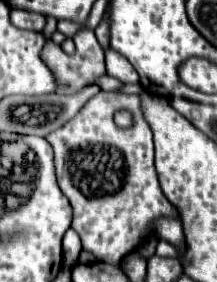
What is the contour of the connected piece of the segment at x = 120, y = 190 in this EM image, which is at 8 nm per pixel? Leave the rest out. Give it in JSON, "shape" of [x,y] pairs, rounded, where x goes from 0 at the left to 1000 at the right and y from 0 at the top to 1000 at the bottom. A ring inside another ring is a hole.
{"shape":[[[461,319],[442,340],[424,340],[424,348],[406,355],[406,369],[387,369],[387,383],[369,383],[369,397],[359,397],[332,426],[313,426],[313,440],[295,440],[295,454],[267,454],[258,468],[221,475],[212,496],[221,496],[221,511],[230,511],[240,532],[249,532],[249,589],[258,589],[267,660],[276,660],[286,688],[313,702],[313,716],[323,716],[323,730],[332,730],[332,809],[359,823],[359,837],[369,837],[369,851],[378,851],[378,879],[406,887],[406,894],[424,894],[461,929],[488,929],[488,936],[553,936],[553,922],[562,922],[581,901],[599,901],[608,887],[627,887],[627,879],[654,865],[654,851],[682,837],[682,816],[691,816],[700,780],[719,780],[719,773],[737,773],[737,766],[811,766],[811,759],[820,759],[811,738],[774,716],[774,702],[765,702],[756,681],[737,674],[728,624],[719,624],[719,596],[710,596],[700,461],[691,461],[682,433],[673,433],[664,411],[654,411],[645,348],[636,348],[636,340],[618,340],[618,333],[562,333],[562,326],[470,326],[470,319]],[[562,383],[581,383],[581,390],[608,404],[608,447],[599,447],[599,454],[544,454],[544,447],[525,440],[525,426],[516,426],[525,397],[535,397],[535,390],[562,390]]]}

